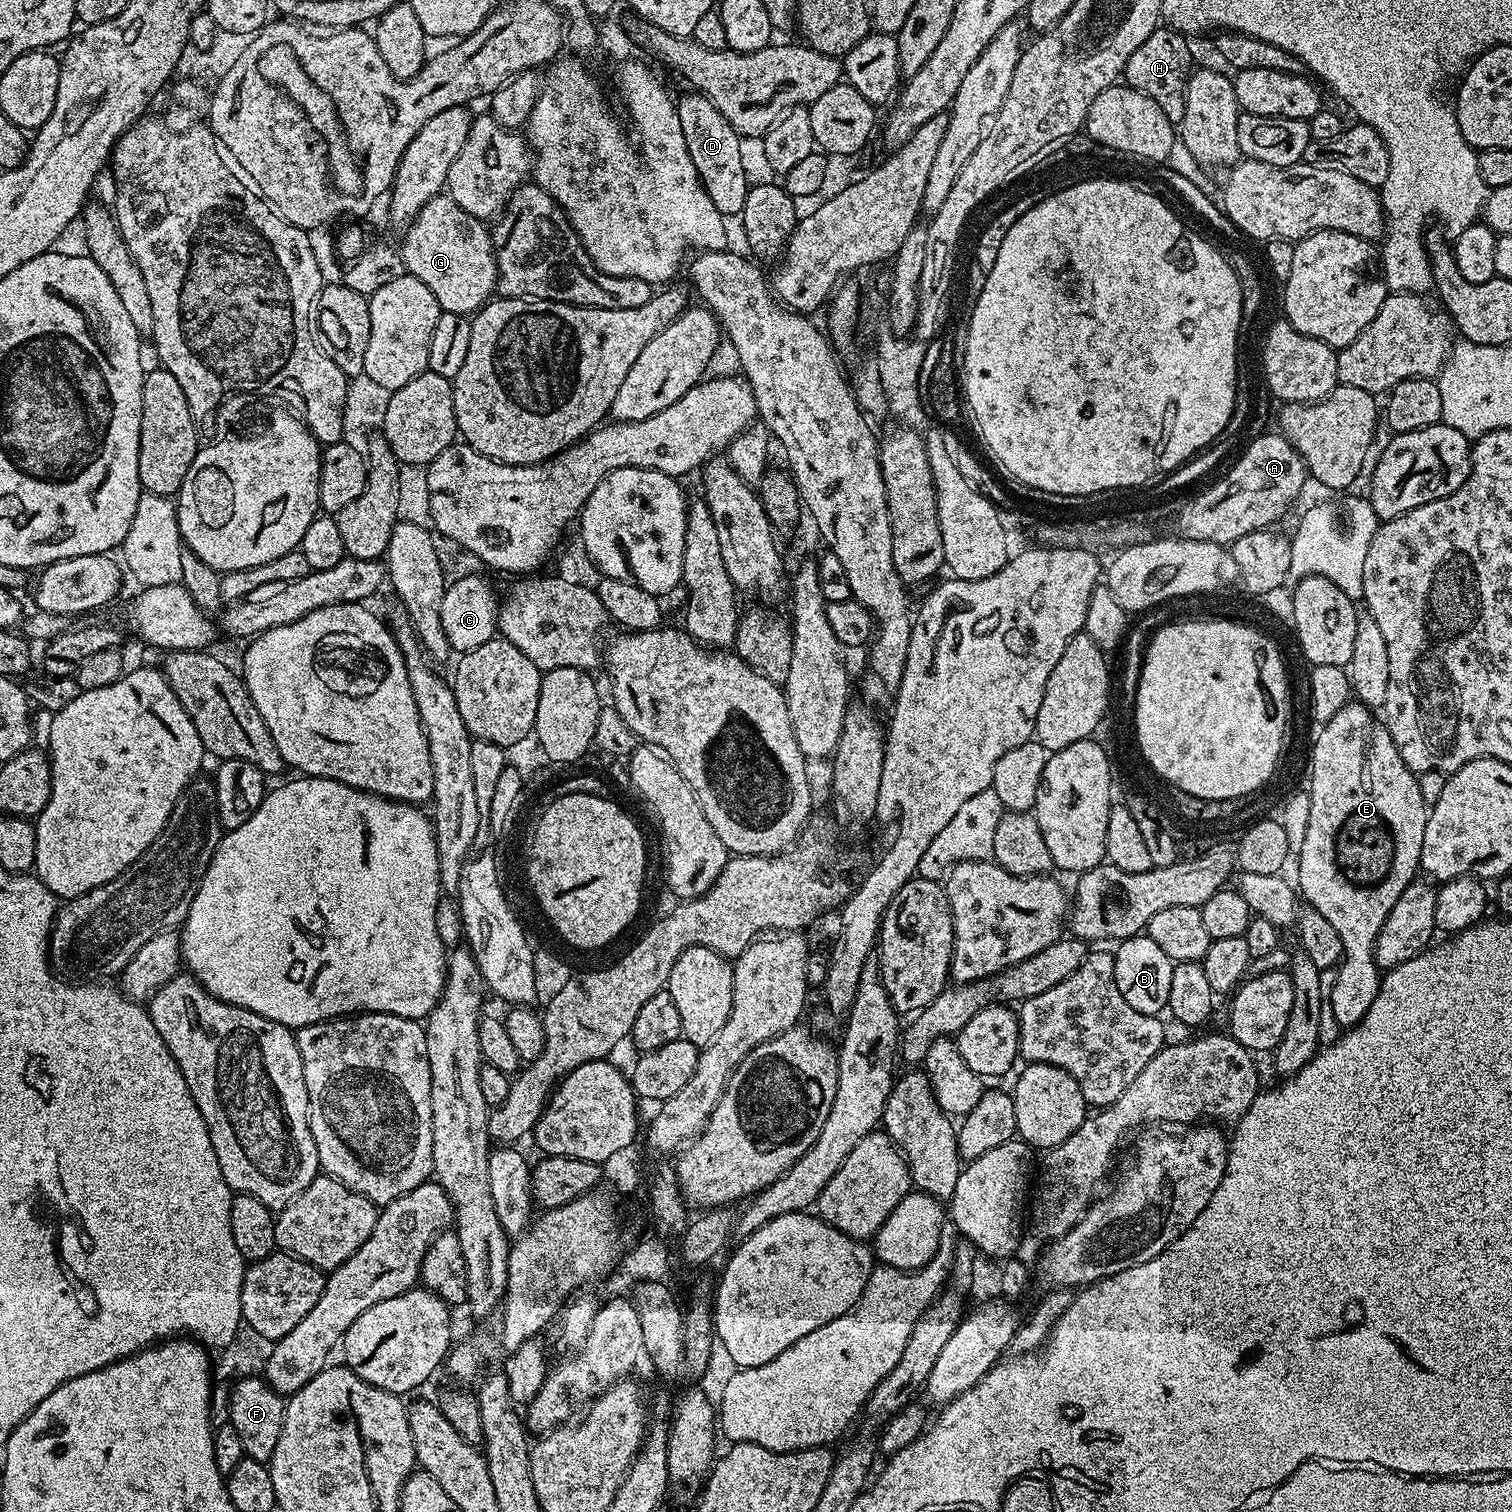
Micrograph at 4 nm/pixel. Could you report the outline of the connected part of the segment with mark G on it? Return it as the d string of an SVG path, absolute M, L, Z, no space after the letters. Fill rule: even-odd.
M451 196L430 198L407 225L404 245L399 245L400 258L407 275L418 278L438 302L441 312L468 316L475 314L493 299L498 288L494 240L485 221L466 214Z

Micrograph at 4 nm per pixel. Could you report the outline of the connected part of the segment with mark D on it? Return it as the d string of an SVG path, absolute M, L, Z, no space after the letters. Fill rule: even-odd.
M688 90L684 97L679 97L676 109L678 122L682 122L682 134L686 138L686 150L690 150L694 170L698 170L698 178L706 194L710 194L710 202L718 206L725 218L739 217L742 206L746 206L746 194L750 187L750 179L744 173L744 152L740 149L742 138L734 126L722 118L718 106L695 90Z

